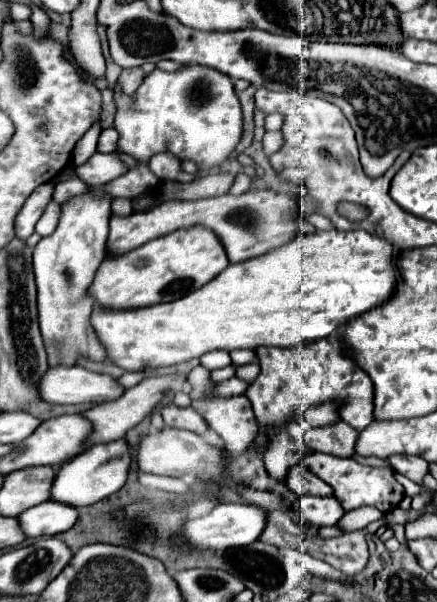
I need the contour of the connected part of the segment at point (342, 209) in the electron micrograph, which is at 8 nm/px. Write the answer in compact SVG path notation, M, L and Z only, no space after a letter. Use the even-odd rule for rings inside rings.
M341 202L337 208L339 208L339 214L341 214L341 216L345 216L347 220L353 220L353 222L363 220L363 218L367 218L367 216L369 216L369 210L367 210L365 206L361 206L361 204Z

